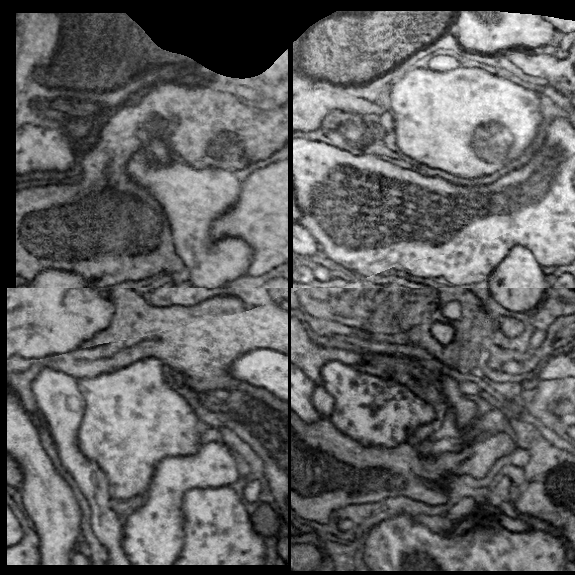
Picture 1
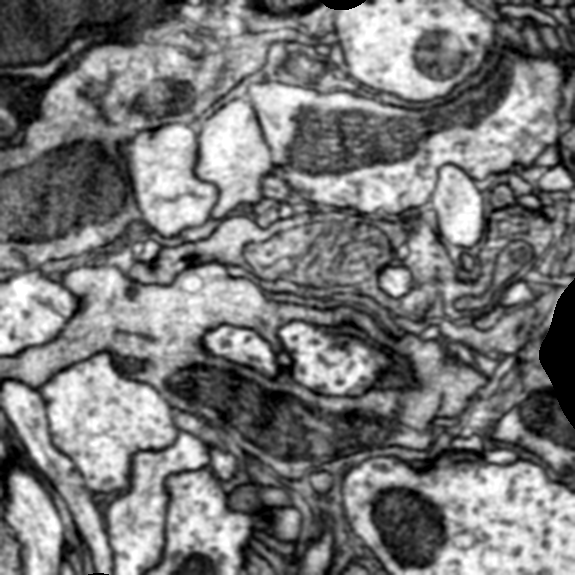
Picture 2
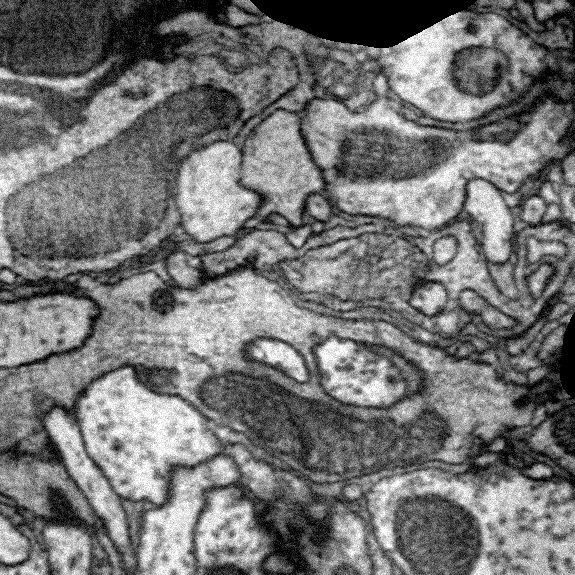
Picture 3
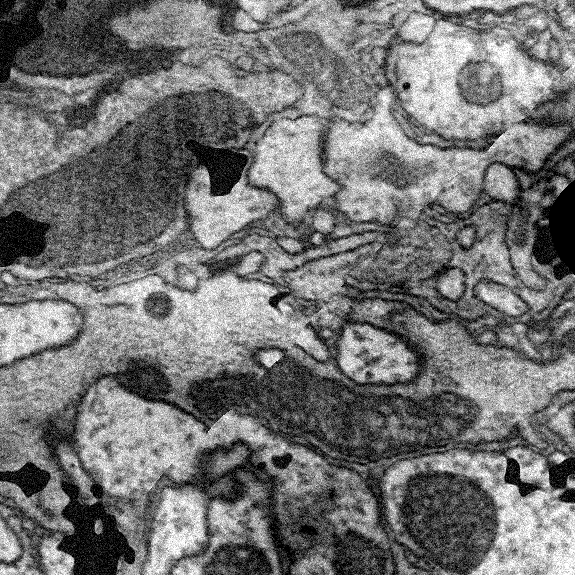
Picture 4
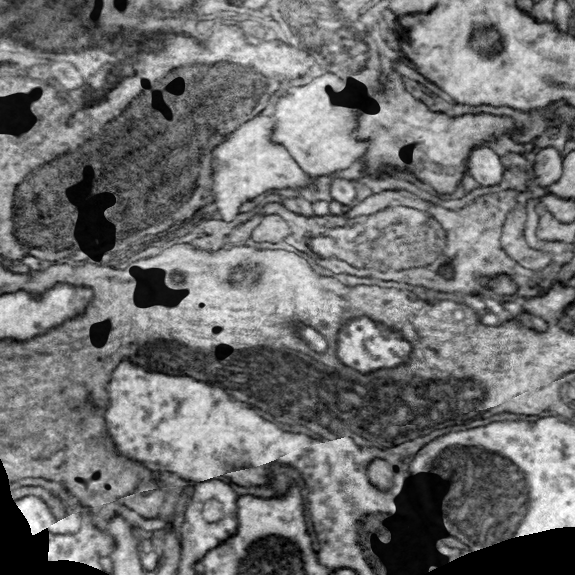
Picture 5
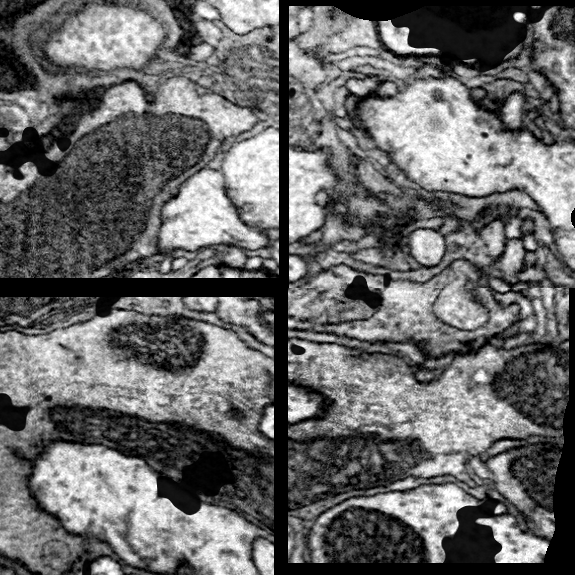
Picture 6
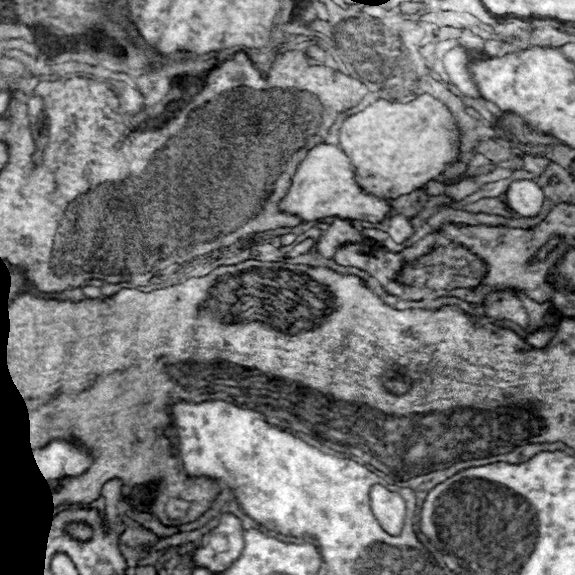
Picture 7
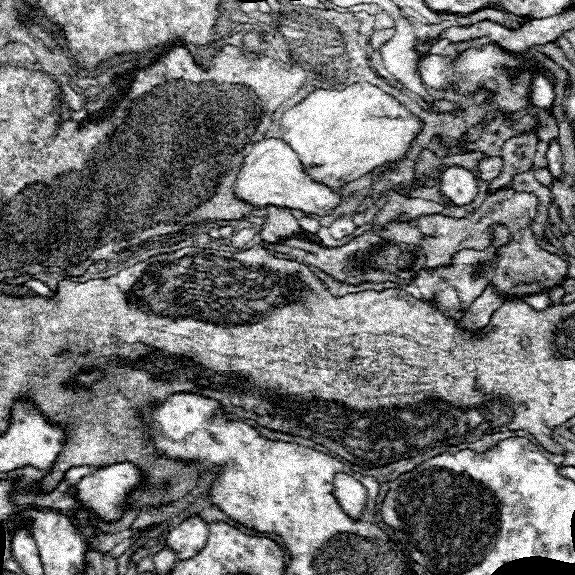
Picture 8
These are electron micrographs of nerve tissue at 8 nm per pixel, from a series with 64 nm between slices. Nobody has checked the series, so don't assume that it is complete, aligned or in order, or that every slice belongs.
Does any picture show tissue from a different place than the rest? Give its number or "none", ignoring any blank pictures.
none

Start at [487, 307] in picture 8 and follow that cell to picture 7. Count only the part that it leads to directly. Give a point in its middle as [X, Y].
[540, 339]

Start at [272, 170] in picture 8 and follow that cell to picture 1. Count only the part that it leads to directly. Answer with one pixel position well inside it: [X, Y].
[194, 199]

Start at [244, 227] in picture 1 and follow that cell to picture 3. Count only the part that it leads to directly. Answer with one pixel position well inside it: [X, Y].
[276, 161]

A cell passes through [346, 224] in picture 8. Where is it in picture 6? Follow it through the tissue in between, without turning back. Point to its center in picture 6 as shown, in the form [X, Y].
[295, 268]

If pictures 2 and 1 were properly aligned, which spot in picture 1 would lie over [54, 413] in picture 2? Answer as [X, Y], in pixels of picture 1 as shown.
[91, 413]

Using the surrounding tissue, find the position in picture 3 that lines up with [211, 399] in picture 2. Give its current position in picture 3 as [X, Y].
[242, 411]

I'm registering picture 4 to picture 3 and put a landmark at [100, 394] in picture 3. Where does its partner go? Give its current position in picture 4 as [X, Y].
[94, 396]

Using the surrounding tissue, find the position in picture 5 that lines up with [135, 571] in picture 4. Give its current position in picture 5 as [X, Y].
[169, 565]

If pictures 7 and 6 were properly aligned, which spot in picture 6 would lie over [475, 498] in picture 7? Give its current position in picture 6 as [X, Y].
[363, 524]

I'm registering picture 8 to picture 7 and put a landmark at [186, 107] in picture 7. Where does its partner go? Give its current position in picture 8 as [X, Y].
[123, 96]

